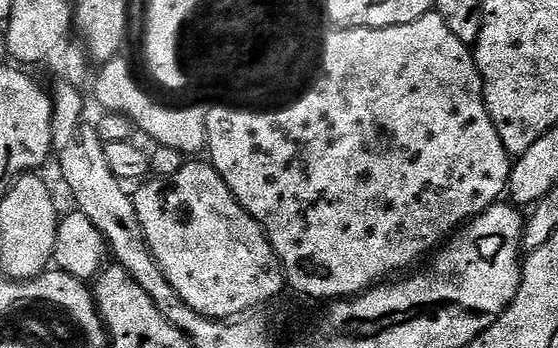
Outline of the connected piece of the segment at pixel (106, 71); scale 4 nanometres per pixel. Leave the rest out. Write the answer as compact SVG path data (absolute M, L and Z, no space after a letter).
M117 57L103 64L99 68L100 76L96 79L96 99L105 108L105 112L114 115L124 115L125 118L132 121L140 131L144 130L150 138L153 139L153 144L169 147L170 149L178 149L185 157L196 157L196 155L205 150L208 145L208 134L206 133L206 111L200 107L184 107L181 111L171 111L168 107L163 107L160 103L155 103L138 84L132 80L132 71L128 68L128 63L124 57Z

